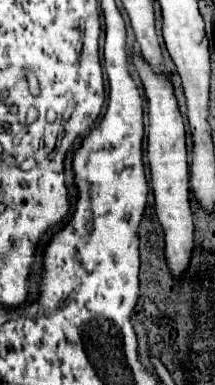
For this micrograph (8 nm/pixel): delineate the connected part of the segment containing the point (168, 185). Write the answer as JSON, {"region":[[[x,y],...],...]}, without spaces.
{"region":[[[140,54],[134,58],[136,70],[144,82],[146,98],[148,98],[148,162],[150,162],[150,174],[152,174],[152,190],[154,190],[154,208],[158,214],[158,220],[164,228],[166,236],[166,256],[168,264],[172,264],[172,272],[180,276],[184,272],[184,264],[188,264],[188,252],[192,252],[192,212],[190,212],[190,174],[186,164],[186,142],[184,142],[184,120],[180,116],[176,98],[172,94],[172,84],[166,80],[160,80],[144,64]]]}

